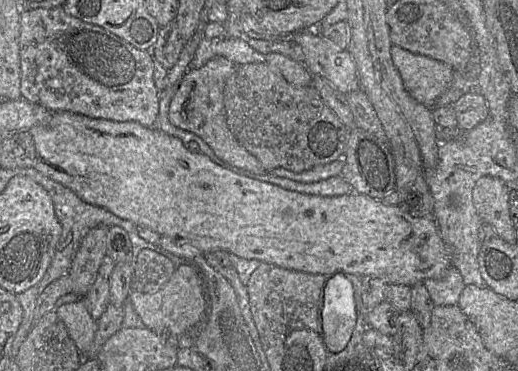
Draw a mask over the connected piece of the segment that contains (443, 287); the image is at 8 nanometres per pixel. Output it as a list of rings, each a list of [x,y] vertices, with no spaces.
[[[453,265],[441,279],[423,281],[435,306],[458,305],[460,295],[465,288],[463,278]]]

